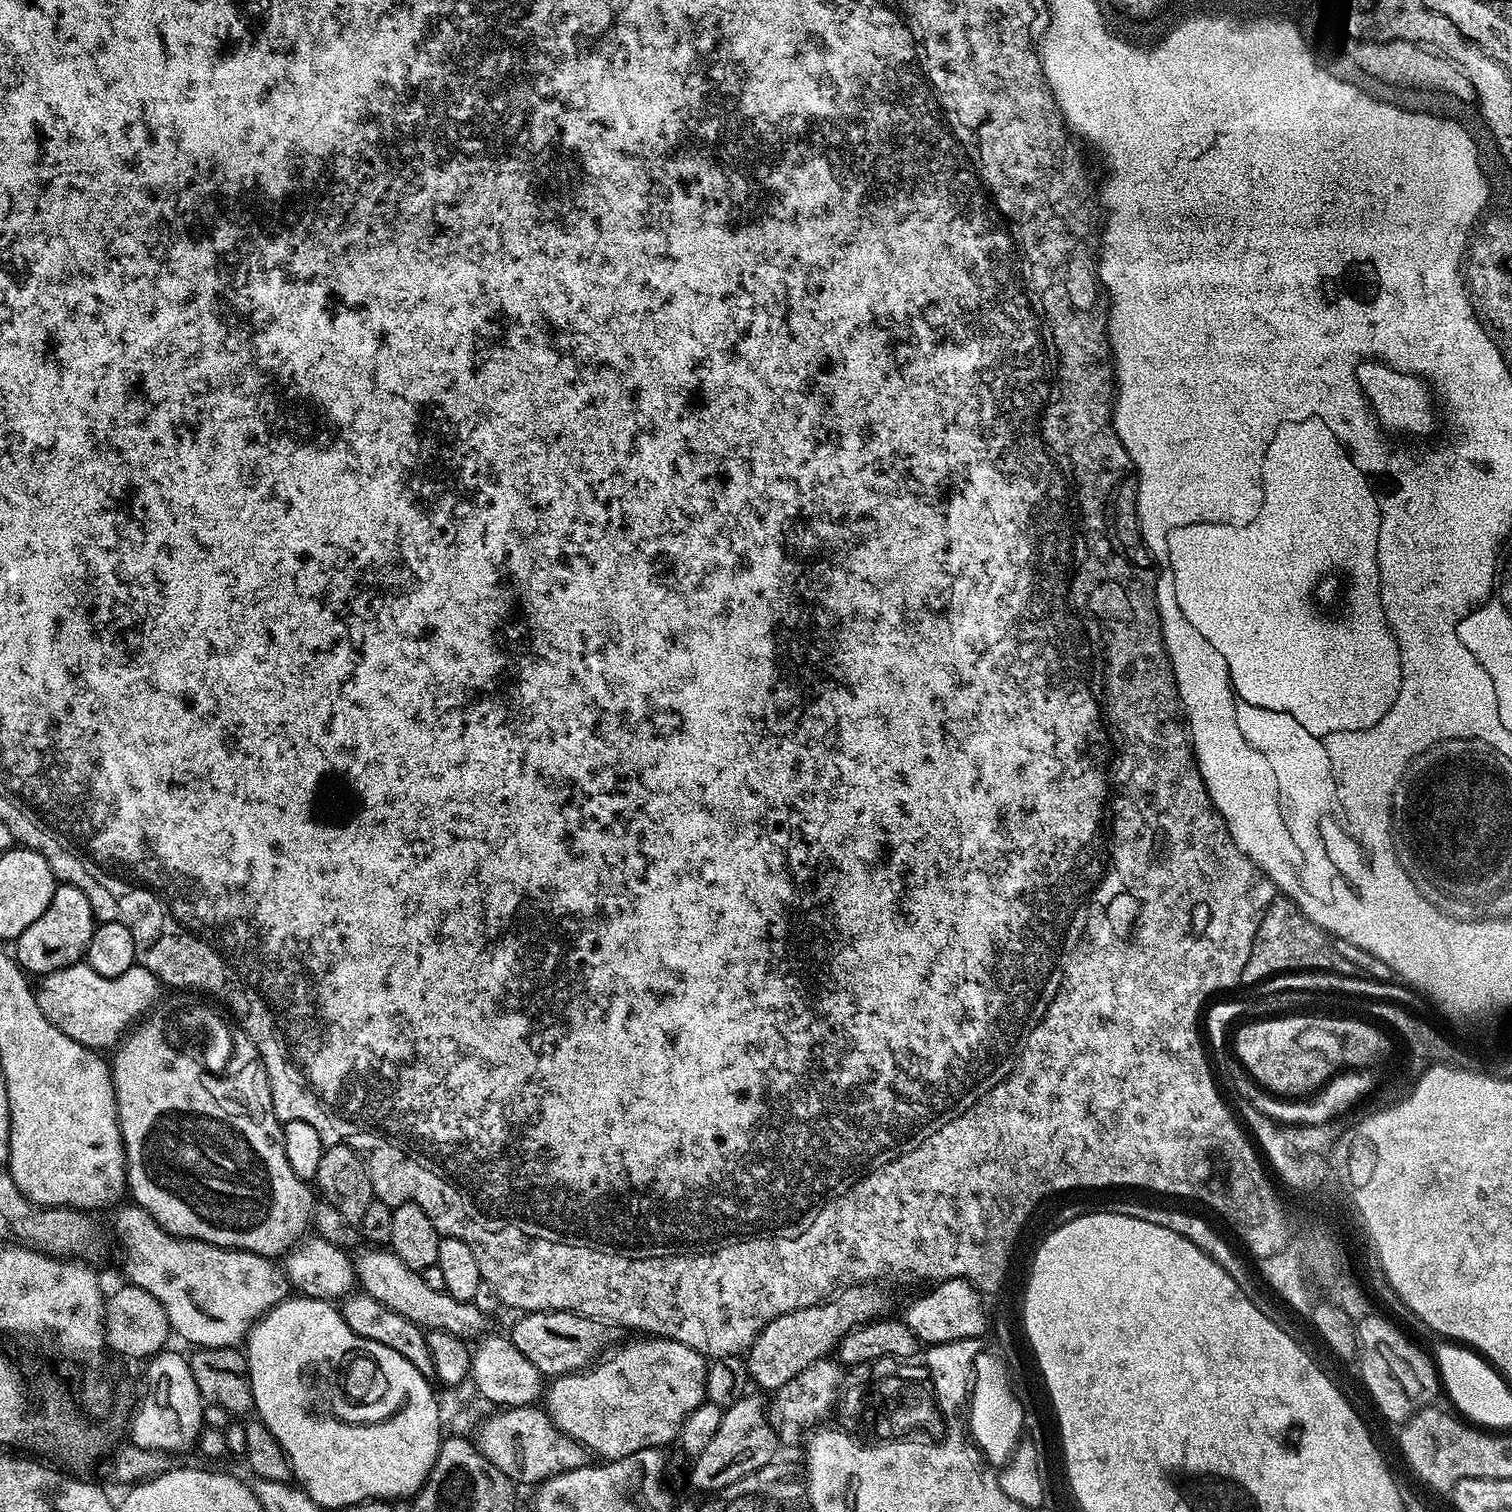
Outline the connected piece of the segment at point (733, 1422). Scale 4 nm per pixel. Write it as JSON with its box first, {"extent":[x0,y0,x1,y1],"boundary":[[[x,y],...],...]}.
{"extent":[692,1394,778,1494],"boundary":[[[746,1394],[734,1406],[723,1409],[721,1425],[710,1438],[706,1448],[694,1456],[692,1484],[708,1494],[719,1493],[719,1488],[728,1488],[739,1482],[743,1476],[751,1477],[762,1466],[777,1459],[778,1437],[770,1412],[753,1394]]]}

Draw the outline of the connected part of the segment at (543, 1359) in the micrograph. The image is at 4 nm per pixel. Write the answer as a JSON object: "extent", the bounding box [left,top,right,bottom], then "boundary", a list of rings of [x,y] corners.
{"extent":[510,1312,622,1378],"boundary":[[[530,1312],[519,1317],[521,1320],[510,1331],[512,1344],[534,1366],[541,1376],[555,1378],[570,1372],[582,1372],[595,1365],[609,1351],[608,1347],[622,1335],[621,1329],[609,1326],[605,1321],[590,1316],[579,1316],[577,1312]]]}

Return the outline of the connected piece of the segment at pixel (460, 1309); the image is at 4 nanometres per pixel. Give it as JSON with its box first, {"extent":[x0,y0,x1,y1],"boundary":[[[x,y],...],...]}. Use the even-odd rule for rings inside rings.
{"extent":[355,1250,486,1342],"boundary":[[[390,1250],[368,1251],[372,1252],[359,1253],[360,1260],[358,1256],[355,1266],[359,1287],[370,1298],[382,1302],[382,1306],[390,1306],[394,1314],[402,1314],[402,1318],[414,1322],[425,1330],[449,1332],[469,1342],[485,1335],[486,1313],[478,1310],[475,1304],[455,1300],[446,1291],[439,1292],[431,1286],[426,1286],[423,1275],[406,1266],[406,1262],[402,1262],[402,1258],[398,1258]]]}

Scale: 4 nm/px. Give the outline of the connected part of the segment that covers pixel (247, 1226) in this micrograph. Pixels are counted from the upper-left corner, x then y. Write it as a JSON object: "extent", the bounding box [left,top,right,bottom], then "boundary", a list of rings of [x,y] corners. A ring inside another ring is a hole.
{"extent":[110,1023,314,1258],"boundary":[[[141,1023],[115,1049],[116,1057],[111,1057],[110,1060],[112,1085],[116,1090],[116,1109],[120,1119],[120,1133],[124,1139],[124,1158],[128,1165],[127,1191],[136,1199],[133,1200],[135,1207],[146,1210],[146,1214],[150,1214],[150,1218],[171,1236],[180,1236],[184,1240],[201,1240],[219,1248],[237,1248],[243,1252],[253,1252],[269,1258],[283,1257],[292,1251],[298,1238],[305,1235],[303,1232],[309,1231],[310,1217],[314,1211],[313,1189],[309,1181],[298,1178],[298,1174],[290,1170],[290,1162],[286,1162],[284,1129],[281,1121],[277,1120],[276,1115],[272,1113],[272,1091],[268,1085],[268,1076],[260,1076],[260,1120],[256,1120],[256,1124],[248,1124],[248,1120],[240,1120],[240,1116],[228,1116],[228,1112],[224,1112],[224,1108],[220,1108],[220,1104],[216,1104],[216,1100],[212,1100],[212,1096],[204,1092],[204,1084],[200,1084],[200,1072],[196,1072],[196,1064],[192,1064],[192,1060],[184,1060],[184,1056],[176,1056],[176,1052],[172,1052],[172,1048],[168,1048],[168,1044],[160,1040],[159,1023],[151,1023]]]}

